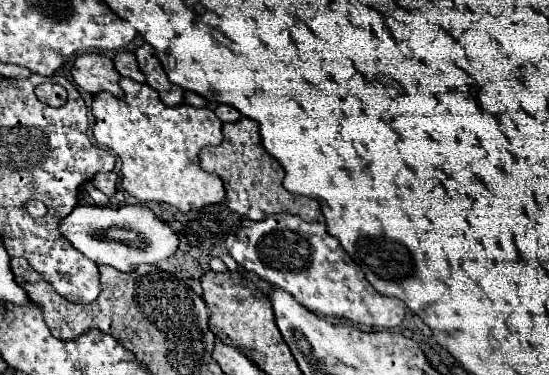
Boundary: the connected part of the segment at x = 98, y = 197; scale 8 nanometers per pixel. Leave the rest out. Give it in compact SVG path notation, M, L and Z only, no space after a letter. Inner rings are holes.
M92 182L90 184L86 184L86 192L90 194L90 198L98 204L98 206L108 206L108 202L110 202L110 198L106 196L106 194L102 194Z

